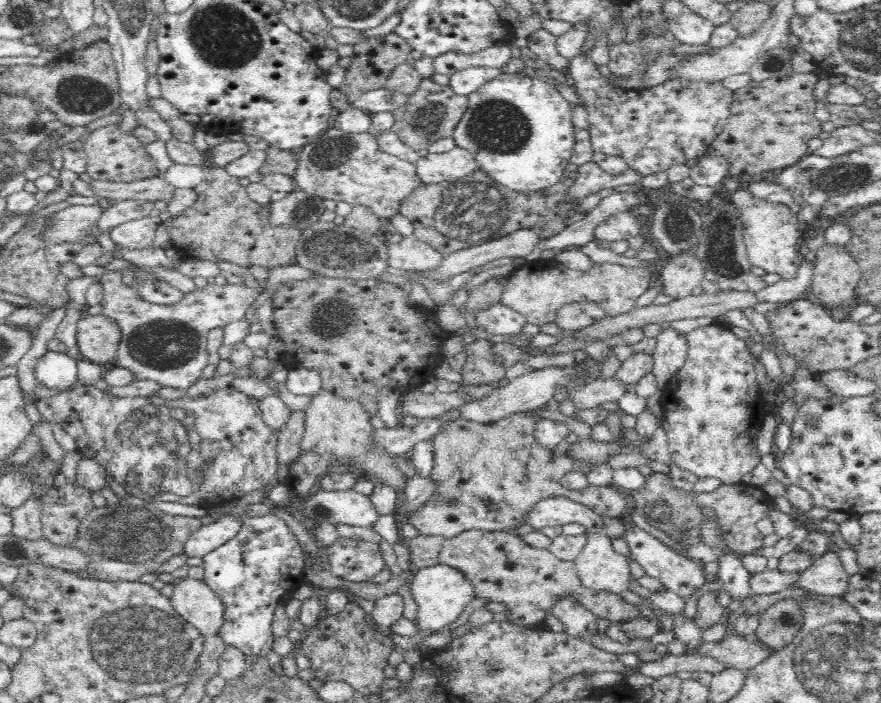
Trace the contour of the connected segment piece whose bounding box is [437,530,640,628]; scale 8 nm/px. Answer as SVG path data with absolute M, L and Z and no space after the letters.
M465 530L455 537L445 539L437 554L437 561L458 569L472 585L475 598L504 604L508 608L508 621L515 625L531 628L544 622L546 612L551 612L554 604L562 598L573 598L606 624L622 623L640 615L638 608L622 600L619 594L595 591L584 586L573 560L560 560L549 549L534 548L513 532Z

